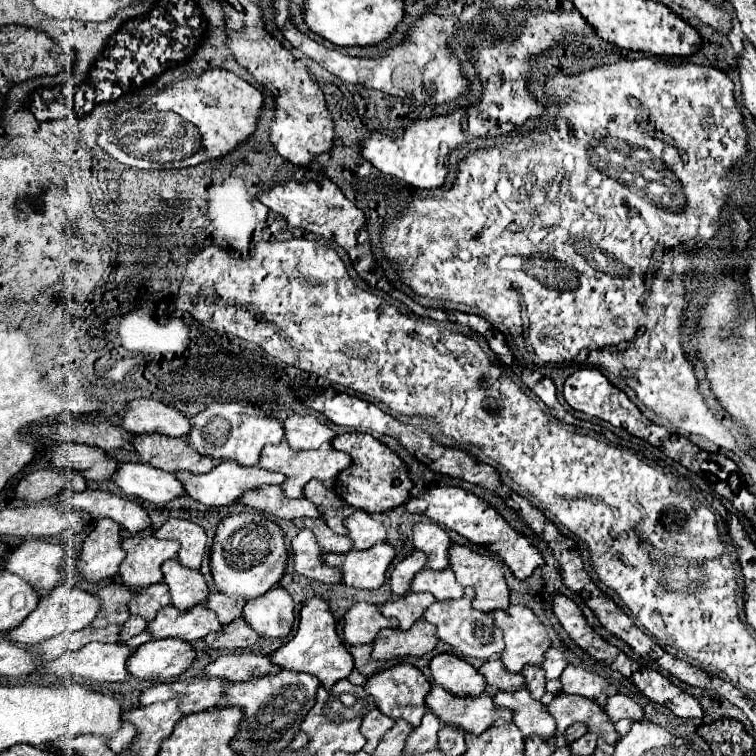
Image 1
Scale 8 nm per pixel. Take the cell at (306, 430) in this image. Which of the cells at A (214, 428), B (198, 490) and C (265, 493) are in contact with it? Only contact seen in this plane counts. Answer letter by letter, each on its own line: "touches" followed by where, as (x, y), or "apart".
A: touches (283, 431)
B: apart
C: apart

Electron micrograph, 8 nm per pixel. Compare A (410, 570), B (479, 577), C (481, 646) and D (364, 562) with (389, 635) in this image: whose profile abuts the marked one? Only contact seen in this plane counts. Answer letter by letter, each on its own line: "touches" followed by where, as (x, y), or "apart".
A: apart
B: apart
C: touches (434, 627)
D: apart

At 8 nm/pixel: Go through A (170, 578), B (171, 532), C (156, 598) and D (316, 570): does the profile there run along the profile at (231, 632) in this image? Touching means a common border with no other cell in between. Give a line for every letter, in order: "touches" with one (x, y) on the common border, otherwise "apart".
A: apart
B: apart
C: apart
D: apart

